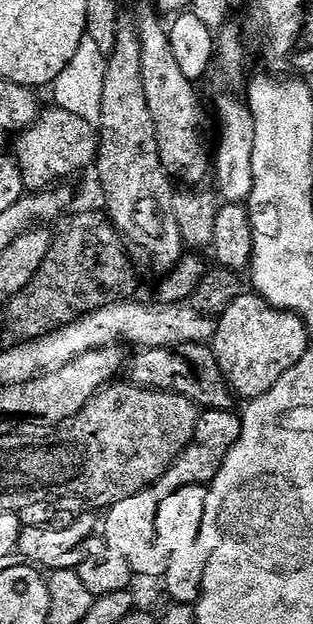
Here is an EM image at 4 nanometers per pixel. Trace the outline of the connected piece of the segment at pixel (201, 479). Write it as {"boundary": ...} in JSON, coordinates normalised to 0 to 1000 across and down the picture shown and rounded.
{"boundary":[[[738,657],[639,659],[610,710],[572,726],[527,756],[470,782],[412,792],[412,798],[387,798],[387,804],[339,816],[323,833],[326,862],[374,886],[374,894],[387,894],[415,907],[435,925],[470,923],[492,910],[498,915],[502,817],[514,817],[514,804],[527,804],[540,792],[578,785],[578,779],[671,777],[700,758],[712,736],[725,732],[725,723],[764,700],[770,673],[754,662],[751,667],[744,662]]]}

